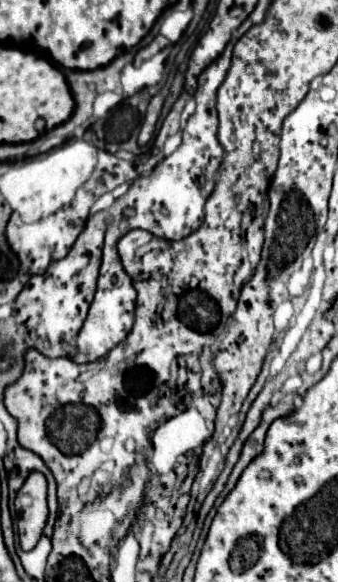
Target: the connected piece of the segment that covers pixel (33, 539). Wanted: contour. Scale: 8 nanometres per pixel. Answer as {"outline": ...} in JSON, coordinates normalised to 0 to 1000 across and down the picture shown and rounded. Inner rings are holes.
{"outline":[[[95,813],[71,837],[47,851],[53,880],[53,926],[71,947],[107,940],[124,923],[124,909],[142,888],[136,871],[136,823],[118,813]]]}

